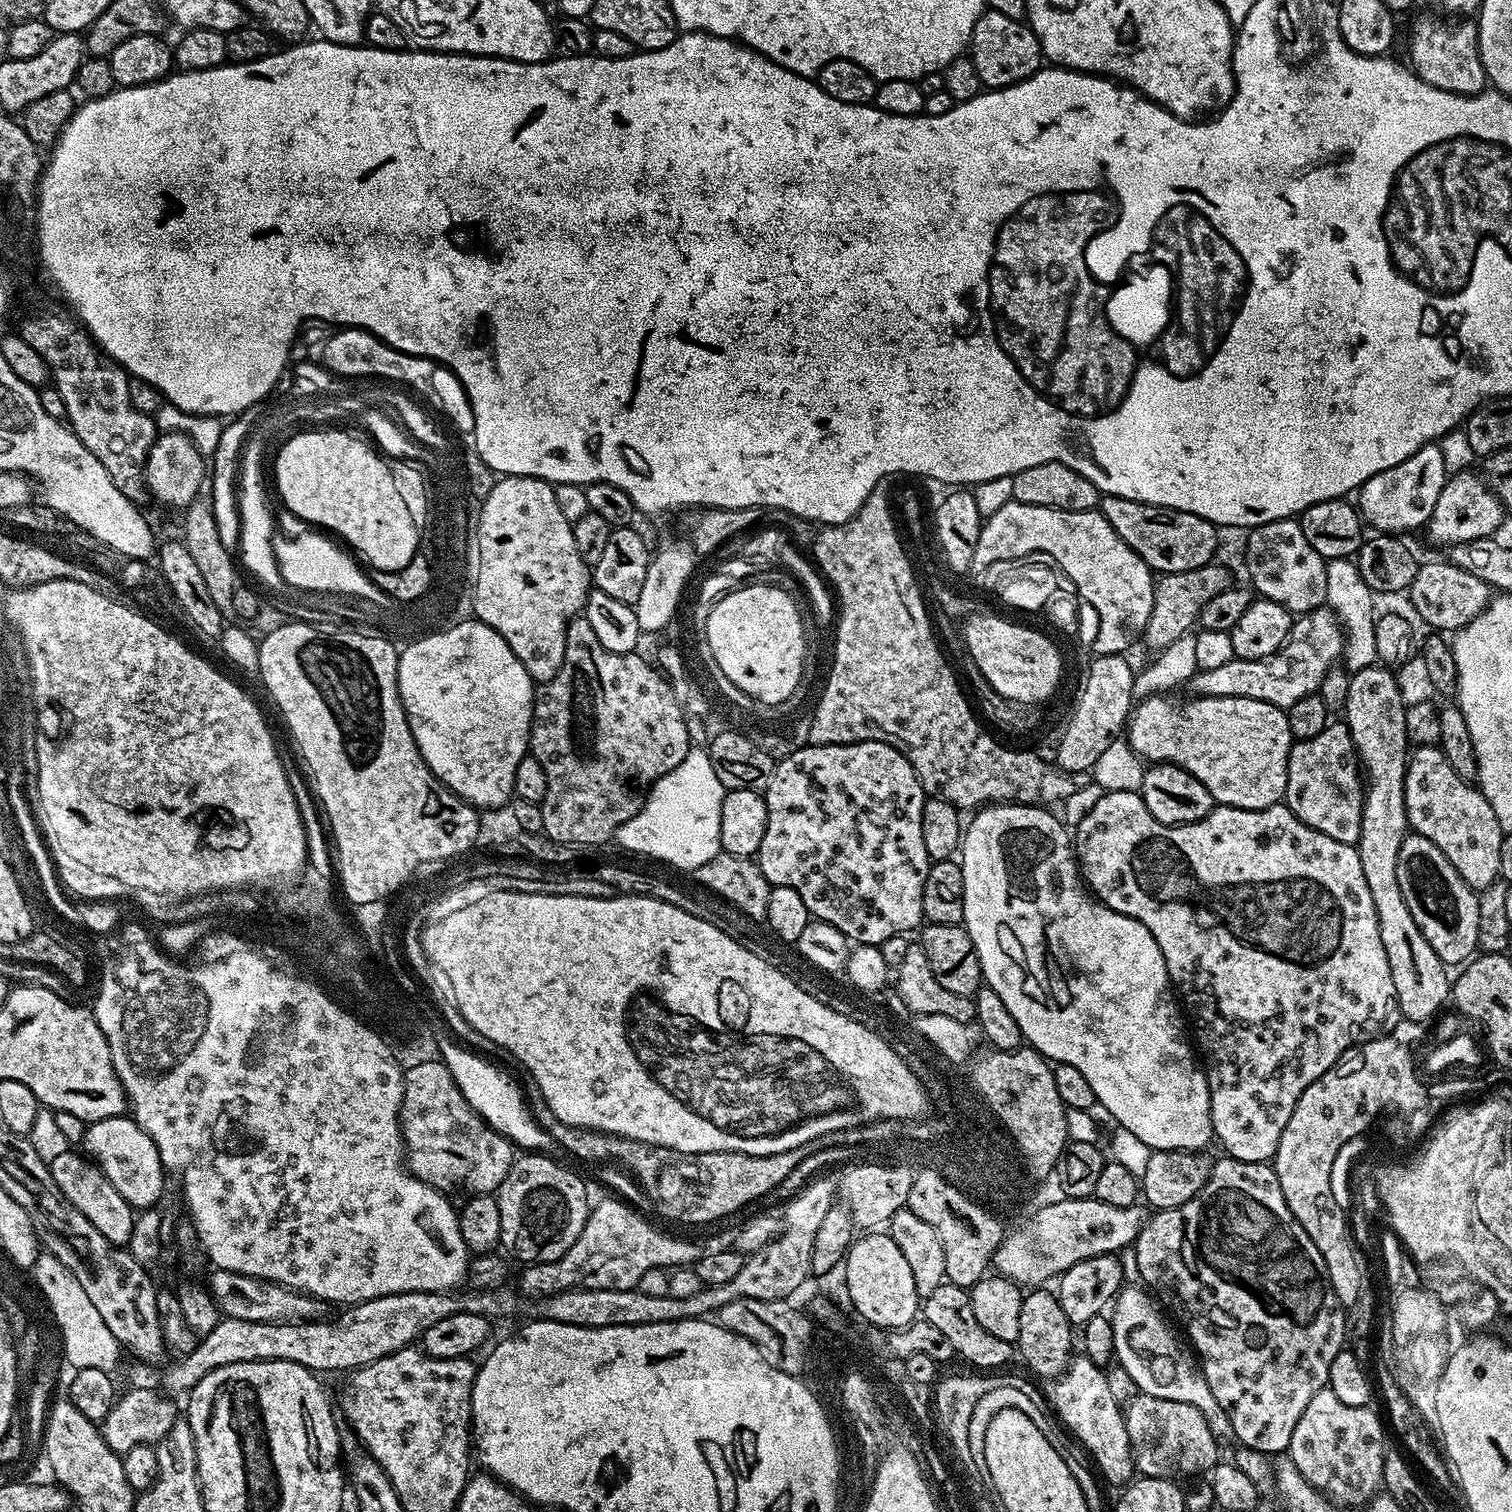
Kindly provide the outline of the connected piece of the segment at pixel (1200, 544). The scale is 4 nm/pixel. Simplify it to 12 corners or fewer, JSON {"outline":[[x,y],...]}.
{"outline":[[1141,500],[1098,510],[1156,574],[1213,563],[1217,525]]}

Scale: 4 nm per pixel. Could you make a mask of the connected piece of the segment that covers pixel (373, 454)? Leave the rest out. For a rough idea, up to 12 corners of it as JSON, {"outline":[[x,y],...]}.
{"outline":[[348,432],[289,435],[276,488],[378,571],[420,540],[381,463]]}

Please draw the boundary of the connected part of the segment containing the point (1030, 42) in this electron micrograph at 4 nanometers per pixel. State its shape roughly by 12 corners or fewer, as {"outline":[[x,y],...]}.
{"outline":[[985,10],[970,55],[988,90],[1042,68],[1024,20]]}

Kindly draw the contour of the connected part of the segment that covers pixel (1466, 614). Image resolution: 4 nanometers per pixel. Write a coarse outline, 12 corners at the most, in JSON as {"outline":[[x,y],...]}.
{"outline":[[1424,562],[1408,589],[1436,632],[1484,612],[1492,589],[1449,563]]}

